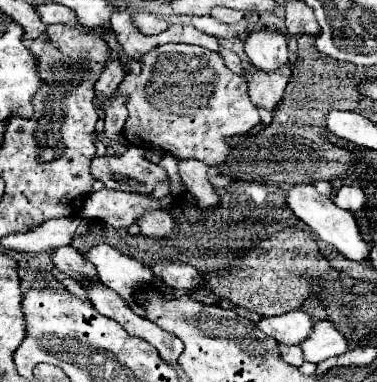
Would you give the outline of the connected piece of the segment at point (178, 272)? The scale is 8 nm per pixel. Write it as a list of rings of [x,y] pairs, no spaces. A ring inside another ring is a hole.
[[[157,260],[151,266],[153,274],[157,278],[161,278],[167,286],[171,288],[183,288],[183,290],[191,290],[197,288],[201,282],[201,276],[197,274],[197,270],[189,264],[183,262],[169,262],[169,260]]]

